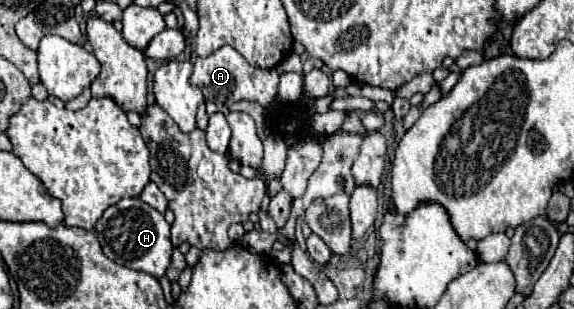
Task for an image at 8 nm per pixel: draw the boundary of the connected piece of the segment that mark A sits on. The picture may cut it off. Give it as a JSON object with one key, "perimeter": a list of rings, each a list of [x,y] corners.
{"perimeter":[[[224,46],[218,52],[214,52],[212,56],[198,58],[194,62],[190,82],[194,86],[200,86],[204,98],[214,102],[216,106],[224,106],[224,104],[230,106],[232,102],[238,102],[238,100],[254,100],[254,102],[258,102],[266,108],[268,104],[274,102],[274,98],[278,94],[278,78],[280,78],[278,70],[274,70],[274,68],[272,70],[254,68],[232,46]]]}

